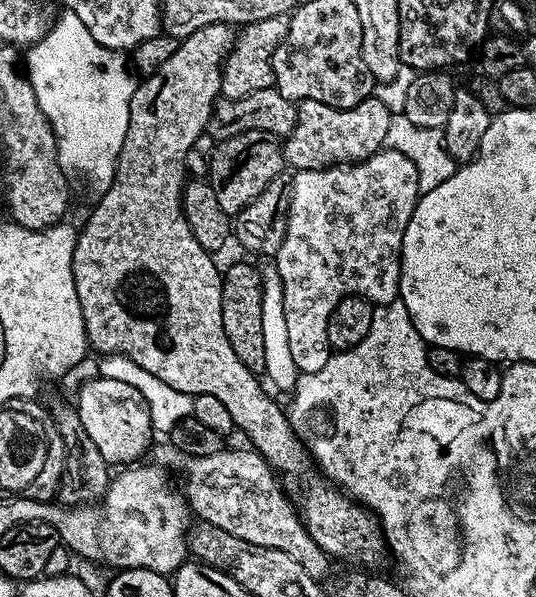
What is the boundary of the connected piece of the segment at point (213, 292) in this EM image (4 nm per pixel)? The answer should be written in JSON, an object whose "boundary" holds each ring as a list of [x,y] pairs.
{"boundary":[[[217,24],[204,26],[201,30],[197,30],[190,37],[182,39],[177,45],[175,54],[171,54],[171,58],[167,58],[167,62],[163,62],[163,66],[159,66],[159,70],[155,70],[155,74],[144,77],[138,83],[135,94],[131,98],[131,114],[127,122],[127,138],[123,138],[123,150],[119,150],[119,158],[117,159],[117,169],[113,175],[111,186],[106,192],[100,193],[97,205],[93,208],[93,213],[85,220],[85,225],[80,225],[77,233],[77,241],[75,242],[75,254],[73,255],[73,273],[75,274],[75,294],[79,294],[79,306],[83,310],[83,322],[85,323],[85,333],[89,339],[89,348],[92,351],[97,351],[97,354],[107,356],[119,355],[131,358],[131,362],[135,362],[135,366],[143,366],[143,370],[147,370],[147,374],[155,374],[155,378],[159,378],[159,382],[163,382],[167,386],[171,386],[171,390],[187,394],[190,398],[199,395],[214,395],[224,406],[227,406],[228,413],[231,414],[234,425],[246,436],[248,443],[257,451],[260,456],[264,456],[269,467],[274,473],[286,476],[291,483],[297,484],[291,488],[291,496],[295,501],[296,507],[299,509],[299,515],[305,521],[305,529],[311,534],[311,538],[315,538],[315,542],[320,548],[327,553],[331,558],[337,556],[341,560],[346,560],[347,563],[353,564],[349,566],[360,566],[365,570],[373,570],[377,563],[384,556],[387,556],[387,541],[385,533],[381,530],[381,522],[365,507],[364,504],[357,503],[356,500],[345,495],[340,488],[330,486],[316,471],[309,472],[309,464],[311,468],[311,456],[301,445],[301,440],[298,433],[295,431],[284,407],[281,408],[268,396],[267,393],[261,392],[261,384],[258,373],[247,370],[247,366],[243,366],[243,362],[239,360],[235,354],[235,349],[231,347],[231,342],[227,342],[227,334],[223,330],[223,298],[221,297],[221,282],[223,279],[222,269],[217,269],[217,264],[214,257],[207,249],[196,241],[192,234],[191,226],[188,225],[188,220],[185,217],[182,208],[182,192],[187,183],[187,176],[177,172],[177,167],[180,164],[186,163],[191,146],[195,142],[195,138],[206,135],[209,127],[209,120],[213,116],[213,108],[217,104],[221,96],[221,68],[225,64],[225,58],[229,55],[229,51],[233,48],[235,32],[232,27],[225,24]]]}

